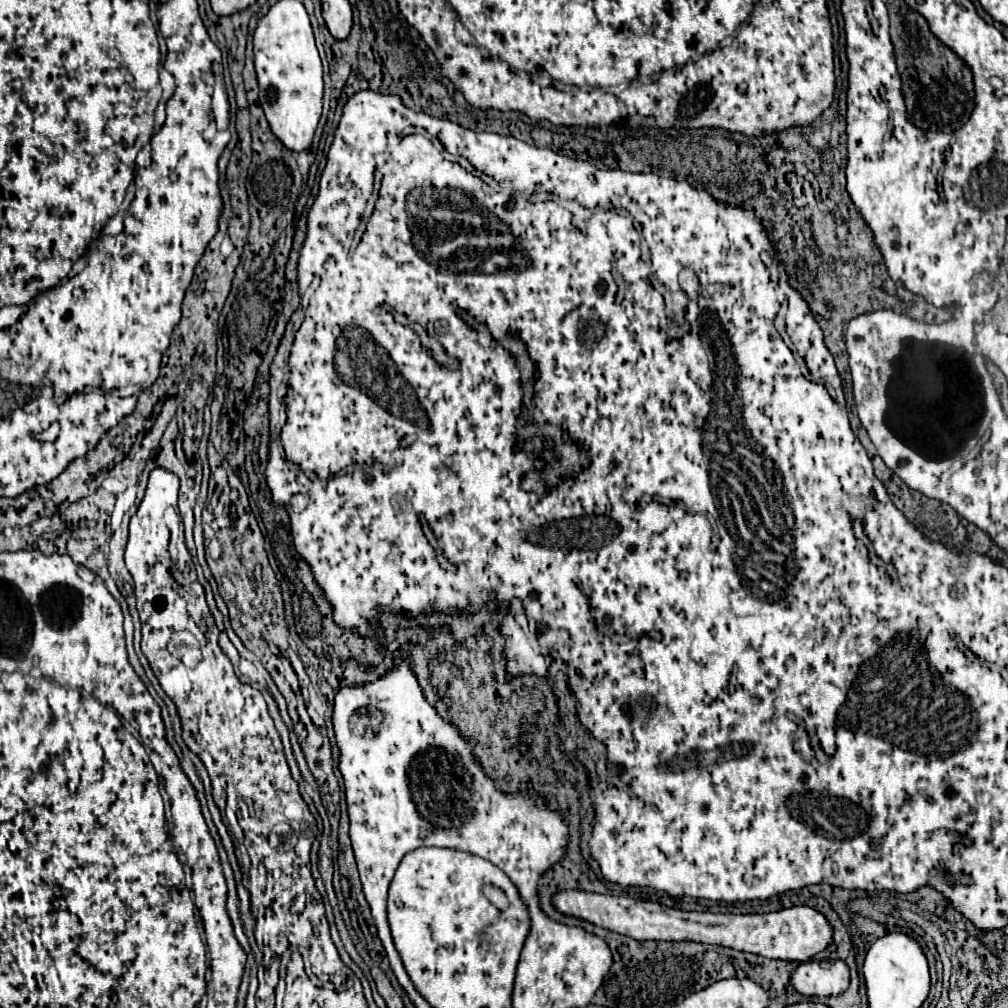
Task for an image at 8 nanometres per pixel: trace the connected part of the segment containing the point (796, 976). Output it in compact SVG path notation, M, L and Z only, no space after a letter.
M839 959L799 963L791 975L791 987L805 997L837 997L849 987L849 967Z

